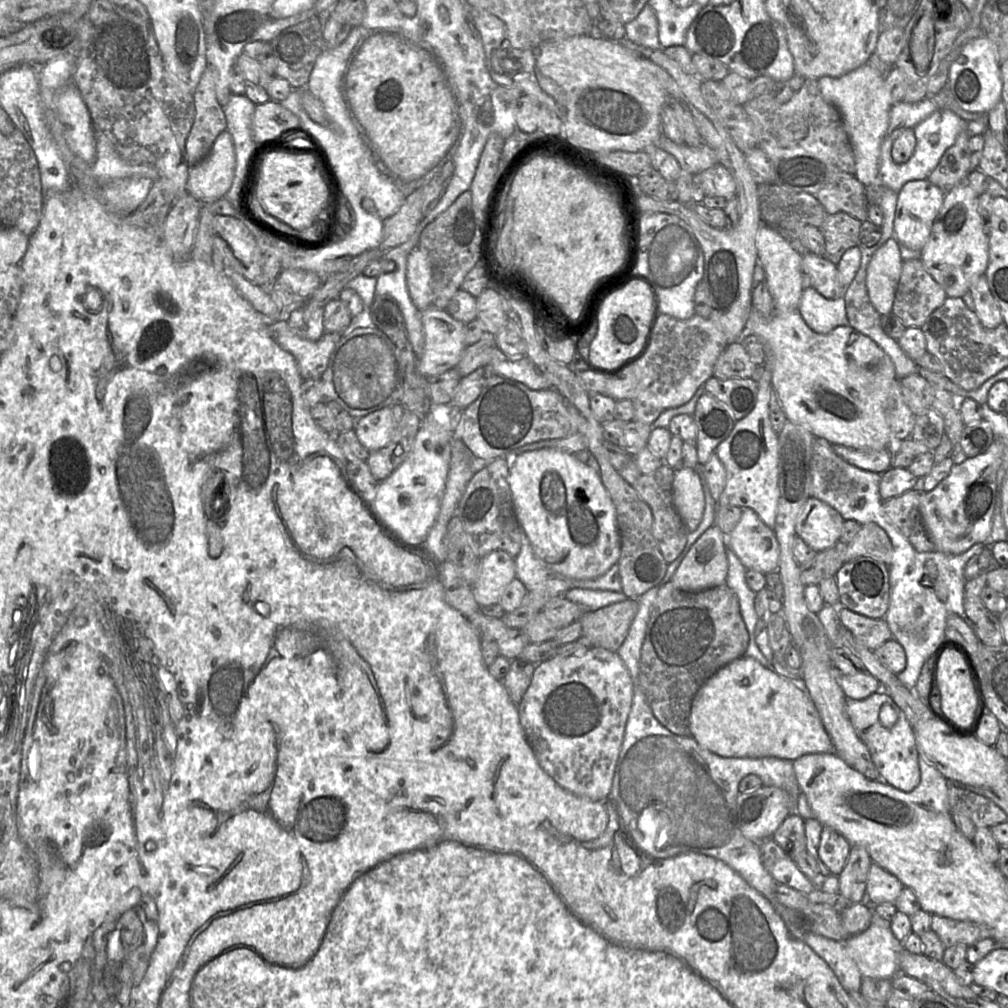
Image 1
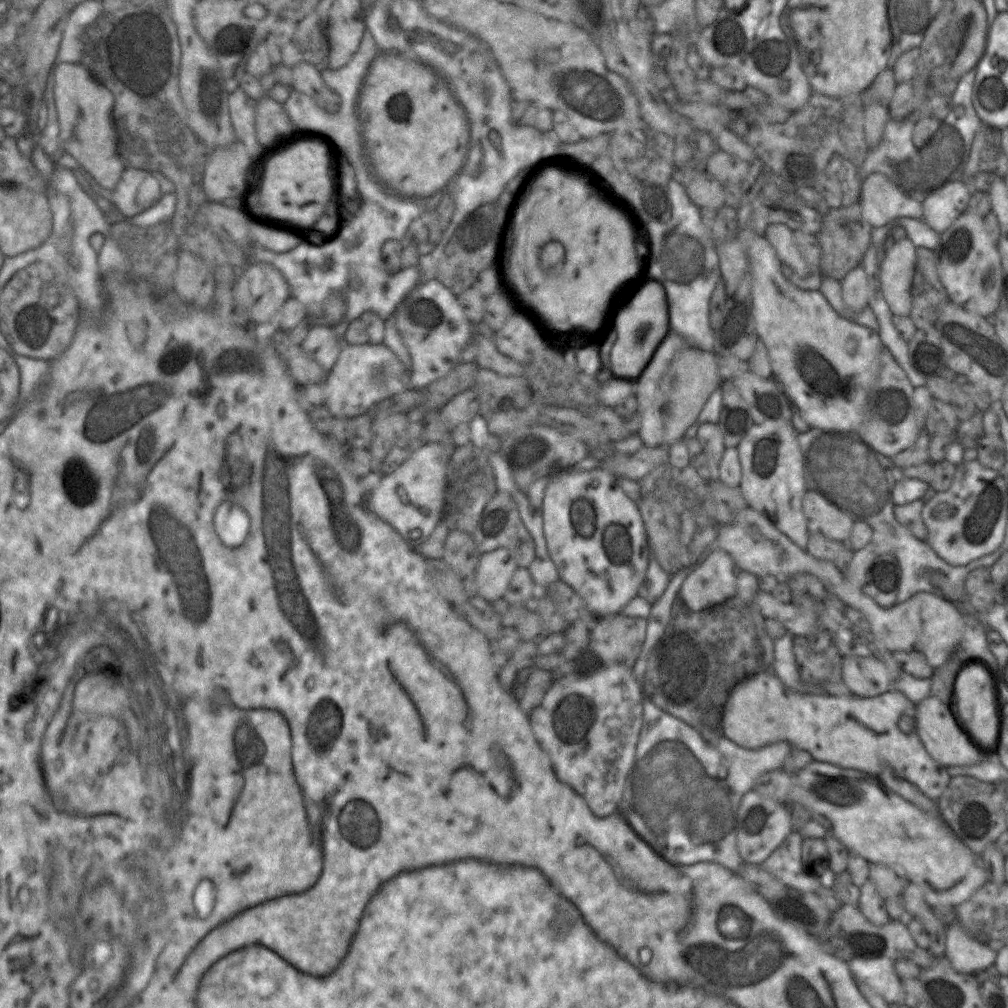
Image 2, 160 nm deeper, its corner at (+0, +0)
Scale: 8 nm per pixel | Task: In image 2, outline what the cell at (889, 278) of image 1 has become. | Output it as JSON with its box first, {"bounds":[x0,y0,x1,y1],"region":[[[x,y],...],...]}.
{"bounds":[880,238,916,315],"region":[[[908,238],[895,243],[881,264],[880,289],[893,315],[910,315],[915,264],[916,247]]]}

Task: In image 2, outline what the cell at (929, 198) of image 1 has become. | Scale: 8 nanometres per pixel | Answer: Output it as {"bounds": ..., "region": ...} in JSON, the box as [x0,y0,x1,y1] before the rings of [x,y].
{"bounds":[922,180,972,234],"region":[[[960,180],[946,185],[922,202],[922,220],[942,234],[966,212],[972,193],[972,187]]]}

